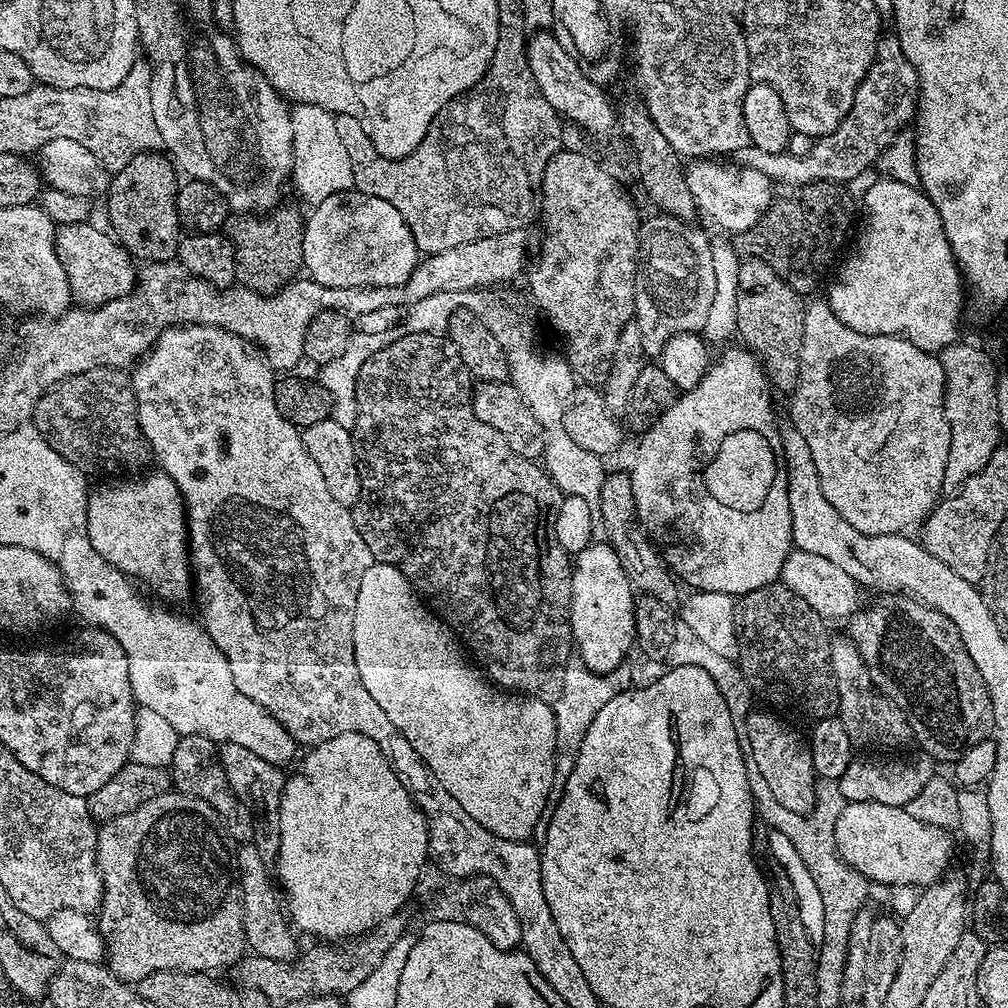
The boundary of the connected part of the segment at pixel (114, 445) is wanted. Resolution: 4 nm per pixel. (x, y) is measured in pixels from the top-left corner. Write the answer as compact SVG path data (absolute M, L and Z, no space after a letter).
M98 368L93 373L84 372L61 380L36 403L34 423L36 429L44 433L46 442L50 442L50 446L58 450L58 454L62 454L66 462L70 462L89 477L100 476L103 472L136 474L143 469L140 467L150 460L150 449L138 422L136 395L129 373L118 368Z

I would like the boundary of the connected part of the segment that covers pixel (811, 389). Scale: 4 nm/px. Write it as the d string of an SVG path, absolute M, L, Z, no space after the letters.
M827 302L809 303L804 310L804 337L800 351L800 381L796 391L791 393L792 416L790 422L806 438L810 446L810 455L814 458L814 466L818 466L818 482L822 482L822 494L826 494L826 502L846 518L854 530L862 530L862 534L877 536L878 534L904 534L916 523L923 521L928 513L936 507L944 491L944 475L946 474L946 458L950 454L950 426L944 413L944 367L940 364L939 355L914 346L914 342L903 340L901 336L871 336L858 334L858 330L850 330L834 314Z

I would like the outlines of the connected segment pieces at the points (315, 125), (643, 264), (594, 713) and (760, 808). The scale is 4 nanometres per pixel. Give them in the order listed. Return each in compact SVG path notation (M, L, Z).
M298 104L291 109L294 142L292 143L291 187L308 204L323 206L331 201L334 194L353 191L354 172L346 146L342 146L341 136L337 133L336 117L322 110L322 106Z
M655 214L643 221L640 225L640 259L638 261L638 275L636 277L636 311L634 313L634 323L638 326L638 330L642 330L642 346L644 347L645 357L659 357L660 351L666 346L666 342L670 342L670 338L674 338L683 332L703 333L706 326L706 317L710 314L710 305L714 303L714 262L712 261L712 240L700 228L695 228L695 223L679 220L673 216L663 214Z
M576 662L569 667L568 675L562 682L562 694L554 705L554 722L556 723L556 769L554 770L554 785L563 790L570 778L570 770L574 770L574 762L580 753L582 738L586 738L586 730L598 718L598 710L610 702L618 694L627 692L633 687L631 663L625 662L612 672L591 672L585 664Z
M749 767L748 781L750 782L750 790L752 791L752 799L756 801L756 811L759 819L765 820L769 829L776 829L789 836L794 836L794 844L798 844L798 850L802 850L799 857L806 858L805 864L810 864L810 871L814 872L818 878L824 878L824 888L822 888L822 899L826 900L823 909L826 912L825 936L832 936L830 942L826 942L826 938L822 938L822 944L832 944L826 946L830 950L819 950L820 956L826 960L826 964L832 962L834 968L817 968L817 984L844 984L844 967L846 966L846 958L848 957L848 939L850 938L850 930L854 926L854 918L860 913L860 909L869 903L868 881L865 876L856 872L856 892L854 894L842 894L844 886L842 886L842 874L844 874L844 865L836 866L836 859L830 852L830 846L836 846L835 842L828 842L828 836L802 836L802 832L808 828L806 826L806 815L801 815L798 819L786 818L792 813L790 810L780 805L771 794L770 788L766 784L762 774L756 768Z

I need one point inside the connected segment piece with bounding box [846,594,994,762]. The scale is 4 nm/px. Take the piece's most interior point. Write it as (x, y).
(915, 657)

